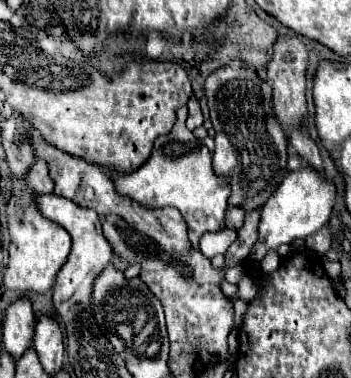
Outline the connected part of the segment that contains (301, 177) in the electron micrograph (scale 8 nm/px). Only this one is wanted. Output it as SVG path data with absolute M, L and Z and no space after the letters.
M302 167L300 171L288 173L280 183L280 187L262 207L258 241L250 251L250 259L262 261L268 251L278 251L278 247L292 245L294 241L306 241L310 235L318 233L326 225L332 205L334 205L334 185L328 183L322 175L318 175L310 167Z

